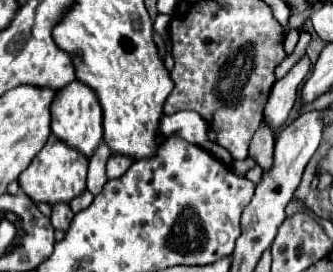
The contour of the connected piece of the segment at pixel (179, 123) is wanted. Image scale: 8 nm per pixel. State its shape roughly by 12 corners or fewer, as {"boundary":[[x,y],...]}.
{"boundary":[[198,112],[164,116],[160,134],[208,150],[224,164],[230,152],[208,138]]}

